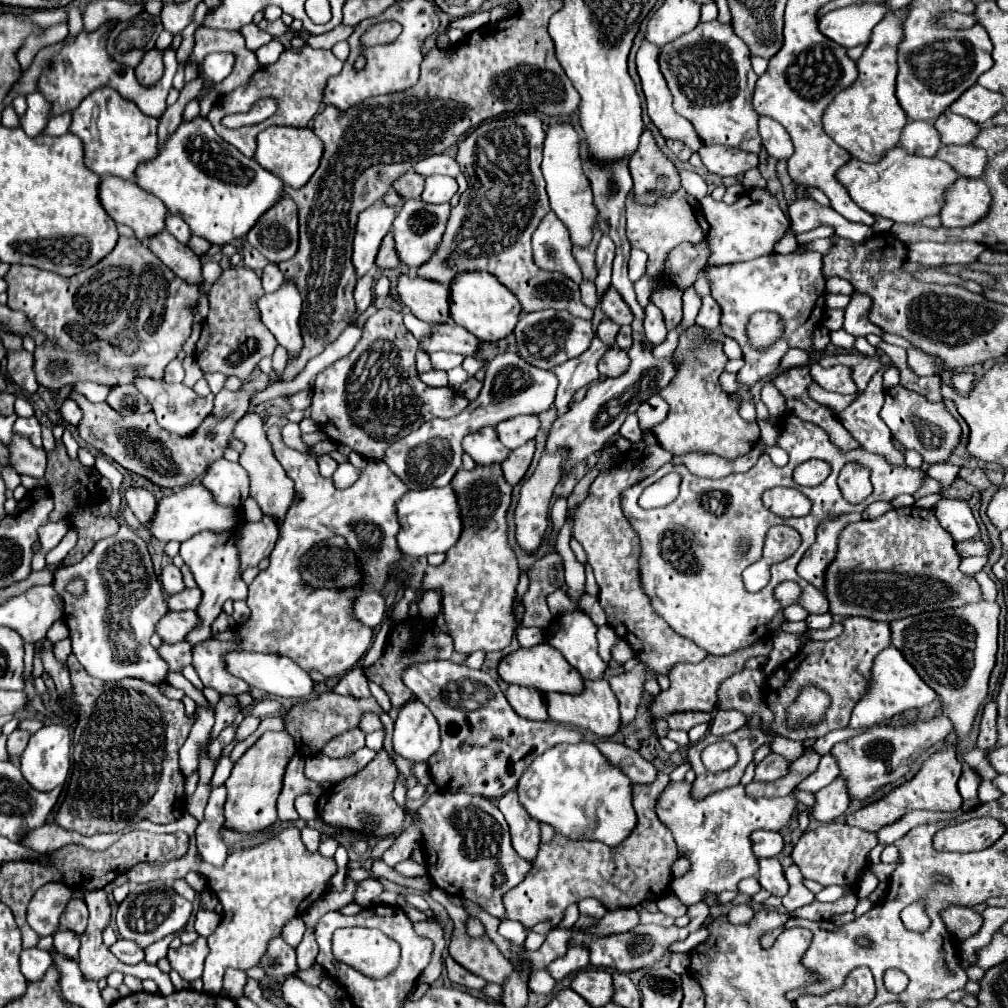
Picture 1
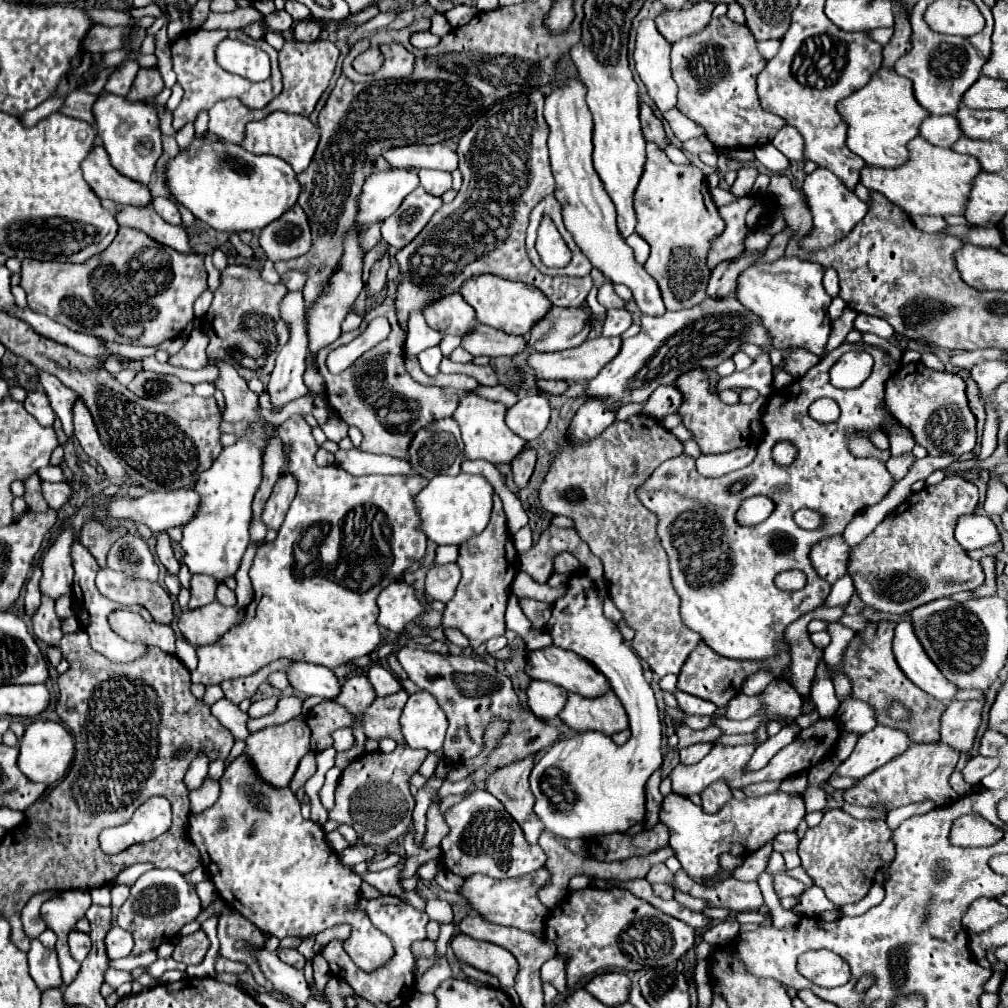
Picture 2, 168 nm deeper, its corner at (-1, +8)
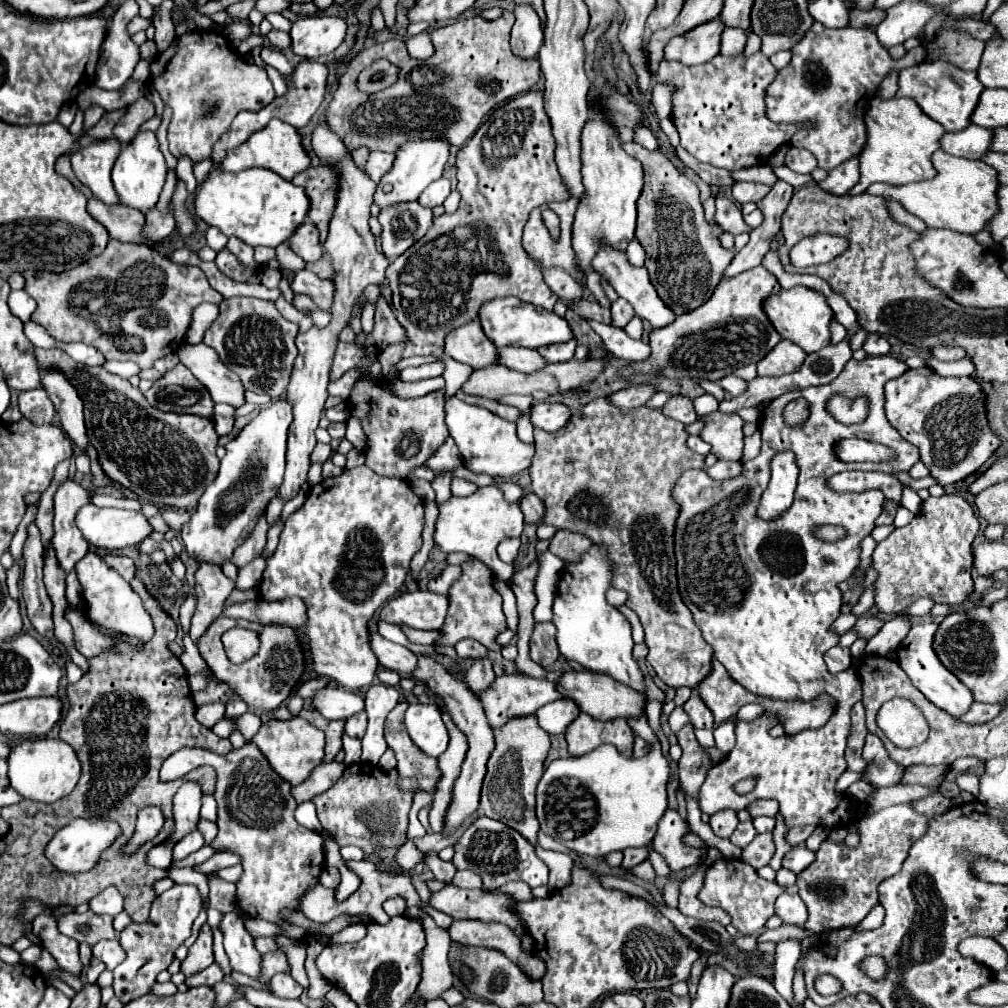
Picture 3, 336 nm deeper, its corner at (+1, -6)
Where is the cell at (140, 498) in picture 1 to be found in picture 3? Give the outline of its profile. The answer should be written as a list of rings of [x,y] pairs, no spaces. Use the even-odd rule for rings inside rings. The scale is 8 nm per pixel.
[[[45,370],[43,372],[45,380],[45,392],[55,404],[57,418],[61,422],[61,428],[69,436],[69,440],[79,448],[87,450],[89,438],[87,438],[87,428],[83,422],[83,402],[77,396],[77,390],[69,384],[69,380],[55,370]]]

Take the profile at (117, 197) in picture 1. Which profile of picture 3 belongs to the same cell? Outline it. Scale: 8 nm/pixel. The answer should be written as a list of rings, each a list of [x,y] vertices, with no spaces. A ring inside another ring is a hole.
[[[99,140],[87,144],[81,152],[71,158],[75,178],[91,190],[91,194],[105,204],[119,204],[119,198],[111,184],[111,166],[121,148],[119,140]]]

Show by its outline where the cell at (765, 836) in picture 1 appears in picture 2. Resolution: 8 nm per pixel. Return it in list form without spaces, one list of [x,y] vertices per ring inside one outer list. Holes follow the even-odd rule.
[[[779,832],[773,842],[775,852],[787,852],[787,850],[797,850],[799,846],[799,836],[795,832]]]

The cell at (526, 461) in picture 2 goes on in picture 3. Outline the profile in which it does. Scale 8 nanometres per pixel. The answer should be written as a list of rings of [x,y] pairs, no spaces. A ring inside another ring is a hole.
[[[531,492],[531,494],[525,494],[521,500],[519,500],[519,506],[521,506],[521,512],[525,514],[525,522],[531,524],[531,522],[541,522],[541,514],[543,514],[543,506],[541,506],[541,500]]]

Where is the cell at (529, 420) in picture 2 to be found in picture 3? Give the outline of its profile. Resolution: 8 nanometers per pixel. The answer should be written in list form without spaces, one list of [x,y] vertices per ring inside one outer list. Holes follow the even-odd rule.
[[[537,402],[531,406],[531,424],[545,432],[557,432],[563,428],[569,420],[569,408],[563,404],[549,404],[549,402]]]

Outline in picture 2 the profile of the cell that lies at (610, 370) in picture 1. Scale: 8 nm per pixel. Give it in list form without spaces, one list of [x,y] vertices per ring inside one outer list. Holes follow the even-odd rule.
[[[593,338],[593,340],[585,340],[581,346],[577,348],[569,348],[569,350],[561,350],[561,352],[551,352],[551,354],[543,354],[543,352],[531,352],[527,358],[529,368],[535,372],[535,378],[543,378],[543,380],[591,380],[599,374],[599,368],[603,368],[607,362],[611,362],[617,352],[621,348],[621,338]]]

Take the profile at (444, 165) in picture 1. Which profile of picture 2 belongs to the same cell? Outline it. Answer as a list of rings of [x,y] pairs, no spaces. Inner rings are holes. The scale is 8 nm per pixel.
[[[409,144],[387,148],[383,156],[395,168],[437,168],[447,172],[457,168],[457,154],[443,144]]]

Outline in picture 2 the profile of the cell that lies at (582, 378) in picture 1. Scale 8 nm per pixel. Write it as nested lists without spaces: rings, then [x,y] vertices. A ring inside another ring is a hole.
[[[613,308],[607,310],[605,322],[603,322],[603,334],[601,336],[621,336],[631,326],[631,314],[627,308]]]

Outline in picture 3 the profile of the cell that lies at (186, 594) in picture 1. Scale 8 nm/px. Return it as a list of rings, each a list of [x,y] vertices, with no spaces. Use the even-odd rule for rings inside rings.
[[[199,566],[195,574],[195,596],[197,596],[197,610],[191,618],[191,638],[197,642],[197,638],[209,628],[209,624],[221,616],[223,602],[235,588],[235,582],[231,582],[221,568],[217,566]]]

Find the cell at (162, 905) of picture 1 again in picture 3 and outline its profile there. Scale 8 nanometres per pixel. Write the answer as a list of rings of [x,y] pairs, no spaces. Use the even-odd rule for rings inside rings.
[[[173,884],[167,892],[157,896],[151,904],[151,914],[147,922],[131,922],[121,934],[119,942],[127,952],[127,958],[113,970],[113,990],[115,996],[127,1004],[139,996],[145,996],[155,982],[157,974],[167,970],[171,960],[175,958],[175,950],[189,938],[191,924],[199,916],[203,904],[195,886]]]

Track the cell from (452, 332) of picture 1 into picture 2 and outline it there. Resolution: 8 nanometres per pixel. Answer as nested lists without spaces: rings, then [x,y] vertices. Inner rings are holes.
[[[475,324],[473,332],[463,338],[463,348],[471,356],[517,356],[525,352],[527,338],[525,336],[511,336],[503,330],[495,330],[485,324]]]

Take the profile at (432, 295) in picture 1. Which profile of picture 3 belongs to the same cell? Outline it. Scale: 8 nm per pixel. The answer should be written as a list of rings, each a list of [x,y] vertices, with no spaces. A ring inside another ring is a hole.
[[[471,320],[449,332],[445,336],[445,354],[457,362],[469,364],[471,368],[485,368],[497,360],[497,348],[483,334],[479,320]]]

